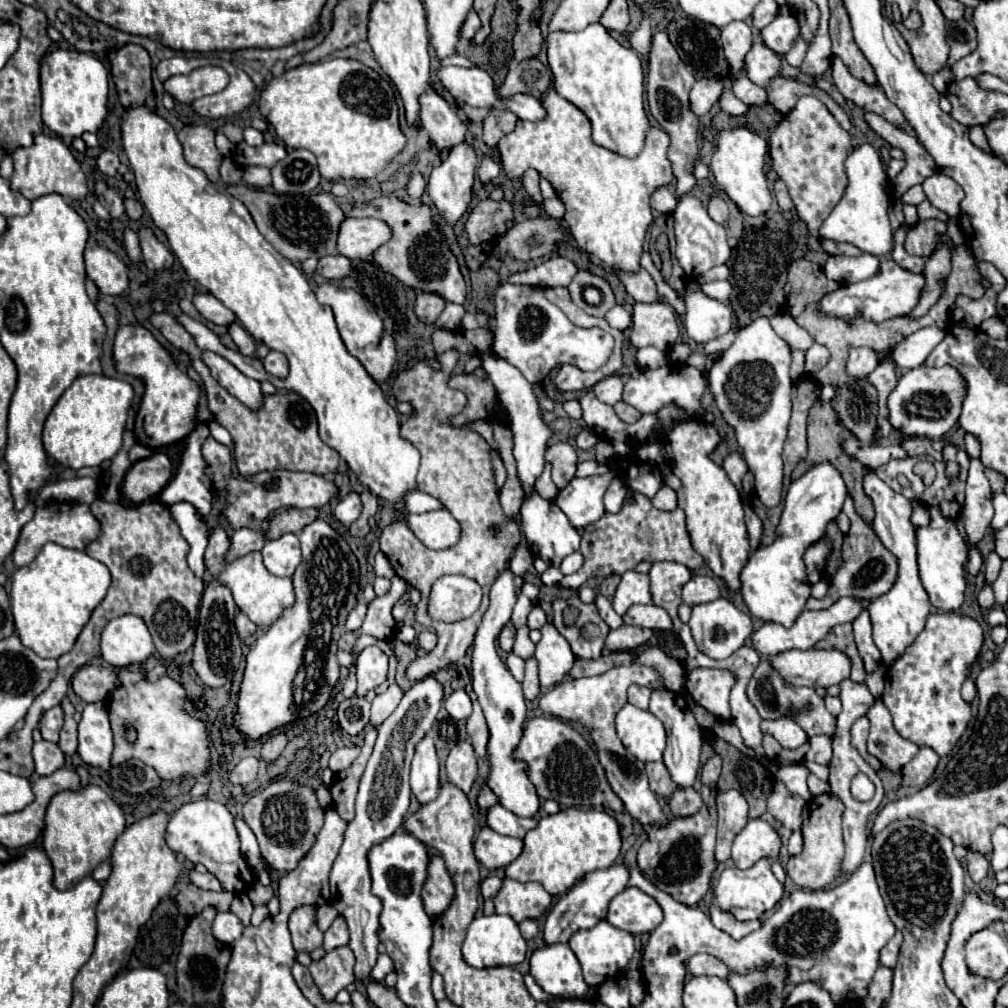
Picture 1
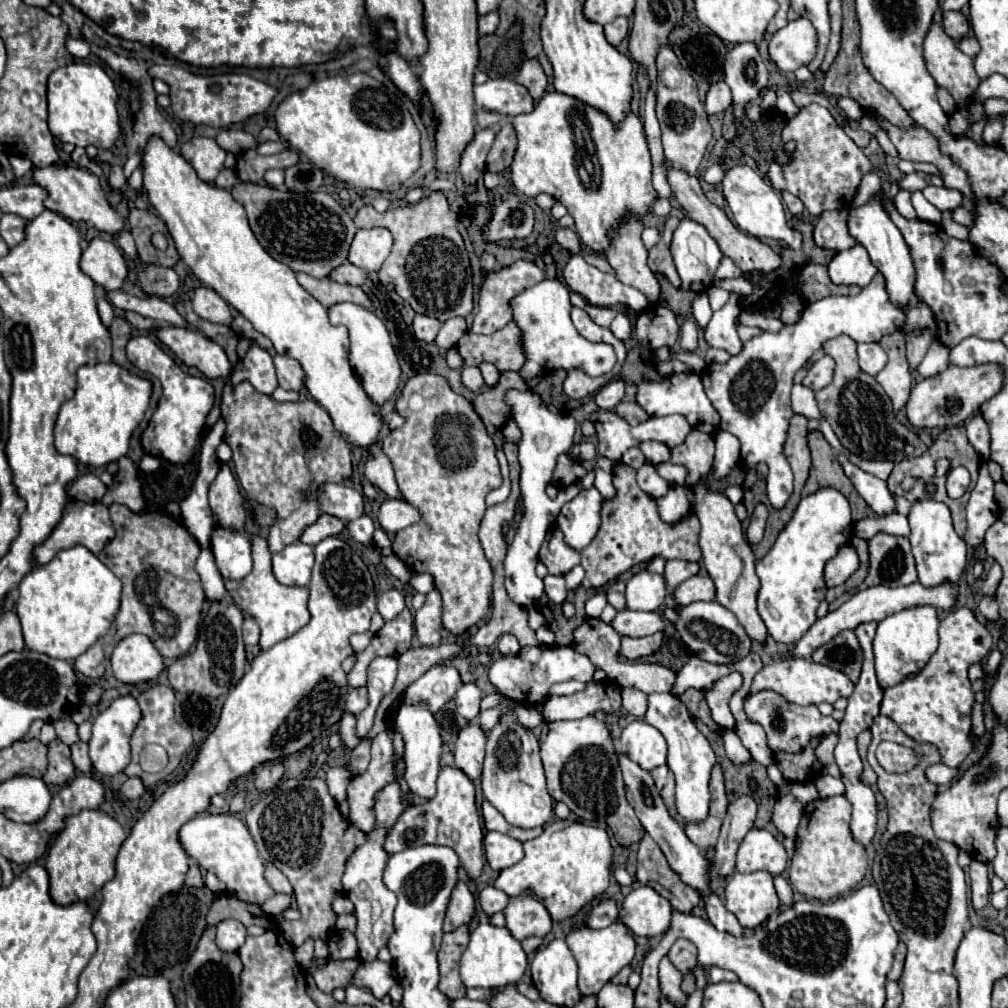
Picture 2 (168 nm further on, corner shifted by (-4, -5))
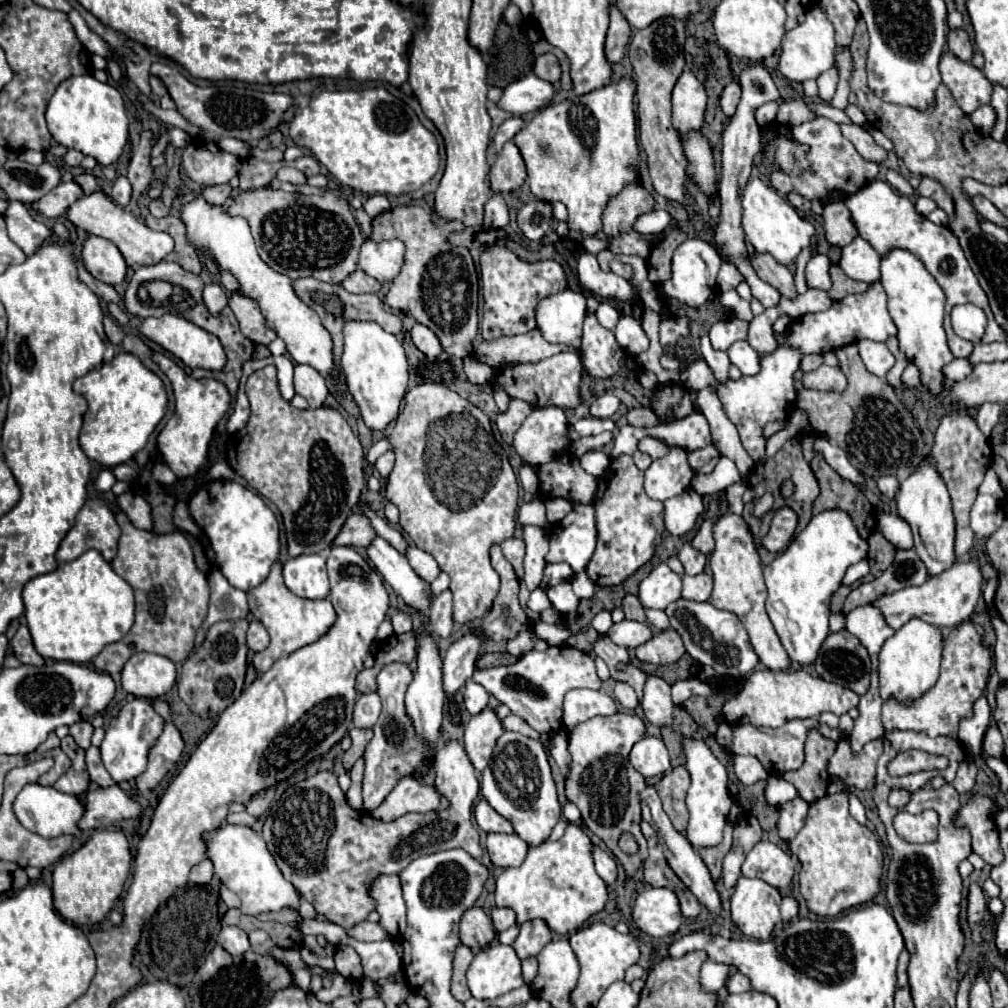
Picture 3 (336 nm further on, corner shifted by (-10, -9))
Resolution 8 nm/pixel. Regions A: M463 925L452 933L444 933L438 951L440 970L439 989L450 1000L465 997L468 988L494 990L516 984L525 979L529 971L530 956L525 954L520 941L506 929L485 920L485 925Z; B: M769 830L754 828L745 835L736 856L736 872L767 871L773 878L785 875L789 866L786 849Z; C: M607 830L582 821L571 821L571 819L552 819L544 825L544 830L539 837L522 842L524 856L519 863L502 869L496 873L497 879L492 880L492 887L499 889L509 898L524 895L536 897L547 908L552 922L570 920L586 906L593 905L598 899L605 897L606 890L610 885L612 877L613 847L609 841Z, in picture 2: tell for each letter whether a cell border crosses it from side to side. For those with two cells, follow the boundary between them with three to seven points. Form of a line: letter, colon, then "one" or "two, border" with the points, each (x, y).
A: two, border (471, 927), (469, 930), (469, 940), (459, 959), (460, 980), (466, 989)
B: one
C: one

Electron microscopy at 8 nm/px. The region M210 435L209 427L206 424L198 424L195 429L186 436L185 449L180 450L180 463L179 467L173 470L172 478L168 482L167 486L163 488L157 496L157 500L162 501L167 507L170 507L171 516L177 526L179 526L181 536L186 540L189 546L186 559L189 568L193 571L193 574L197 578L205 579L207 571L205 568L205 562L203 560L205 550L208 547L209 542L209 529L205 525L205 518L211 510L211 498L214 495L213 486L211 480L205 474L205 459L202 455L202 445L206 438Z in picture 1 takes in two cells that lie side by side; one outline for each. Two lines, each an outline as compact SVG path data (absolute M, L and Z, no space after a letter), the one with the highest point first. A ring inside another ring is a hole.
M198 424L195 429L186 436L185 439L185 449L180 450L180 463L179 467L173 470L172 478L168 482L167 486L163 488L163 491L160 492L157 496L157 500L162 501L167 507L170 507L176 502L189 502L193 504L194 508L197 509L198 513L202 516L202 519L205 520L206 516L210 513L211 510L211 498L214 495L213 486L211 480L205 474L205 459L202 455L202 445L205 442L206 438L210 435L209 427L206 424Z
M176 502L170 505L171 516L179 526L181 536L189 546L186 559L189 568L197 578L205 579L207 571L203 560L209 542L209 529L204 519L189 502Z

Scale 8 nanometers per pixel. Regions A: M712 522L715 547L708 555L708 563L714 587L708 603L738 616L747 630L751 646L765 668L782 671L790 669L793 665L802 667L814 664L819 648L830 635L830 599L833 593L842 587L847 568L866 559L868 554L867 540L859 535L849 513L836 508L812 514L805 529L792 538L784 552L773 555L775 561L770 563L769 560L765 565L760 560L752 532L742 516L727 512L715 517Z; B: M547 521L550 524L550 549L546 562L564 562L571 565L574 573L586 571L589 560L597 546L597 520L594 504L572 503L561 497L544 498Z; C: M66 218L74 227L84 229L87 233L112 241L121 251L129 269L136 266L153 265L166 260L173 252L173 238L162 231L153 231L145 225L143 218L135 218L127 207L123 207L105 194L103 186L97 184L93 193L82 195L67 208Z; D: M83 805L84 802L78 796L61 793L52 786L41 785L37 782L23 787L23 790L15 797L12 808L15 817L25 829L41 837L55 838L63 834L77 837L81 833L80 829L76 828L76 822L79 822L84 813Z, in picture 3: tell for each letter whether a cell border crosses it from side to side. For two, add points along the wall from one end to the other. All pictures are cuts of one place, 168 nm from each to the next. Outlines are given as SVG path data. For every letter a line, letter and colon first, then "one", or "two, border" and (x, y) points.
A: two, border (765, 565), (762, 573), (767, 590), (766, 614), (780, 644), (793, 664)
B: two, border (574, 503), (557, 522), (550, 526)
C: one
D: one

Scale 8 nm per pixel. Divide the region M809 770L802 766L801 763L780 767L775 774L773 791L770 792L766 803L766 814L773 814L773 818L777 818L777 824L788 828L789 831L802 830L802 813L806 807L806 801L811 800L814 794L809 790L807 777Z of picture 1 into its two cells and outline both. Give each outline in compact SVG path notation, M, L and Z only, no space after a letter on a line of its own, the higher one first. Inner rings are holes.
M801 763L780 767L775 774L775 779L782 780L787 786L788 790L794 795L803 798L803 800L809 801L813 798L811 790L807 783L807 777L809 770L802 766Z
M775 779L773 791L770 792L766 803L767 815L770 815L771 812L773 818L779 820L777 823L779 826L782 825L784 828L788 828L789 831L798 831L802 830L802 813L804 813L804 807L806 807L806 800L791 793L782 780Z

